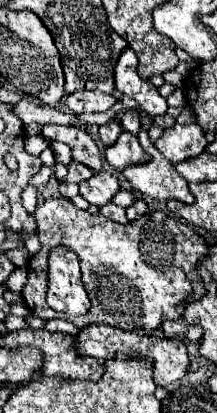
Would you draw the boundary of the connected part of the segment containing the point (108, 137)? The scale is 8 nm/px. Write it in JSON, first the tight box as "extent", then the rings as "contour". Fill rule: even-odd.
{"extent":[99,121,123,147],"contour":[[[111,121],[111,123],[99,127],[99,139],[101,139],[101,143],[103,143],[105,147],[109,147],[109,145],[113,145],[113,143],[117,141],[117,137],[121,135],[121,131],[123,131],[123,129],[121,129],[115,121]]]}

